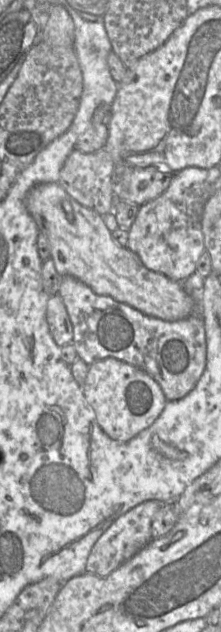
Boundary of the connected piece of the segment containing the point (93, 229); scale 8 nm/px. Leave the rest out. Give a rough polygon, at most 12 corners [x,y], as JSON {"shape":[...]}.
{"shape":[[58,183],[25,206],[72,276],[145,315],[177,321],[196,300],[118,245]]}

